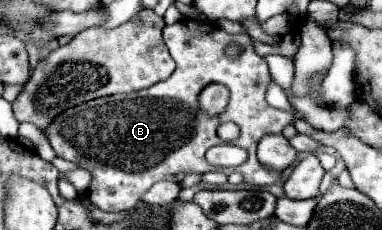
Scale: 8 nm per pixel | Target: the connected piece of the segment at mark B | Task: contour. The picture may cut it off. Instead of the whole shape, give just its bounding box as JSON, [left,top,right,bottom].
[46,19,302,211]

